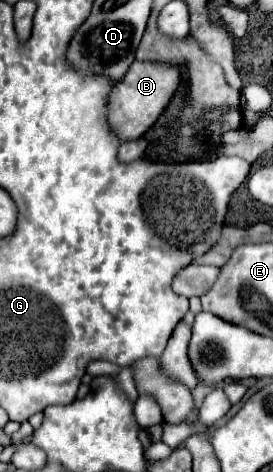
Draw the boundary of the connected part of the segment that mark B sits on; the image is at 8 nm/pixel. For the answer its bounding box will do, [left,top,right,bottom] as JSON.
[110,60,180,140]

